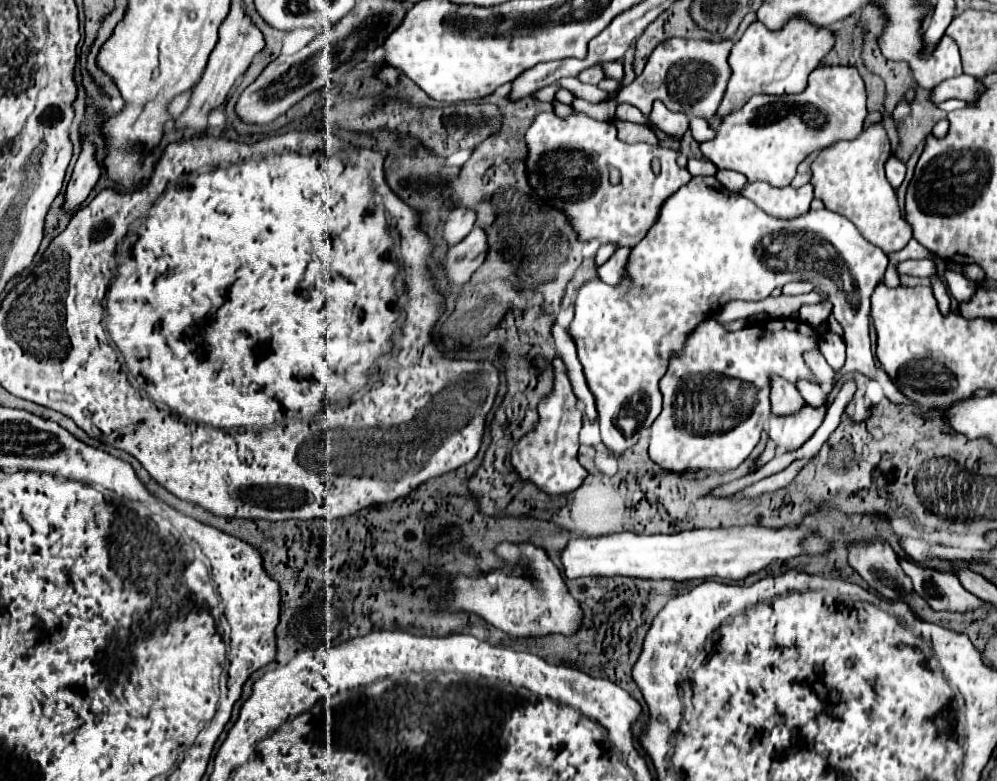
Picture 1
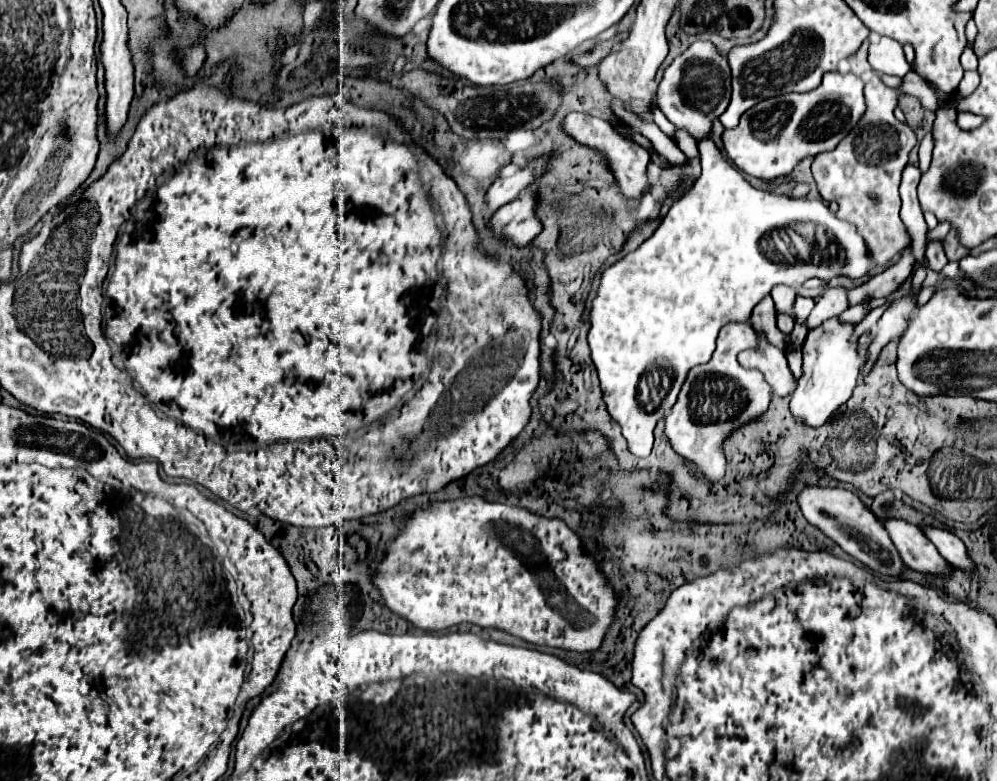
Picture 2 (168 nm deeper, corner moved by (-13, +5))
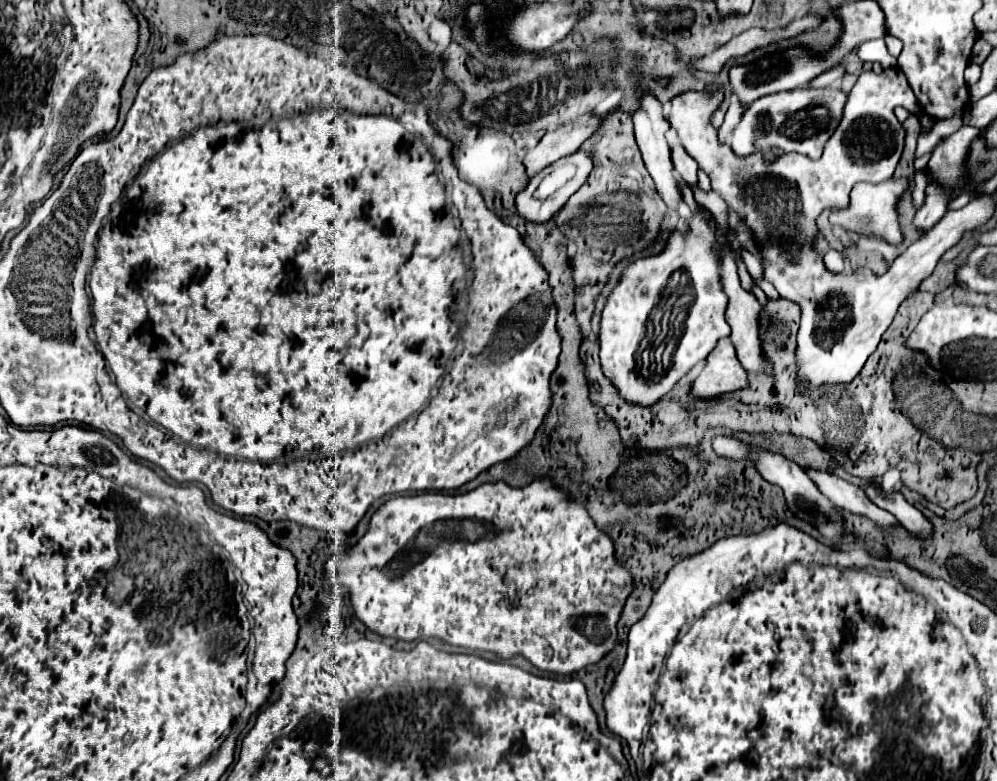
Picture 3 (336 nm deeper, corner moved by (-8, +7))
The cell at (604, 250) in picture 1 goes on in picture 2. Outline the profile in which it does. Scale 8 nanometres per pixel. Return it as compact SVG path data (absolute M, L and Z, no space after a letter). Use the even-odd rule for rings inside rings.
M647 194L642 198L641 204L638 208L638 212L644 214L643 218L640 219L640 222L645 224L647 220L654 220L658 216L660 209L661 203L655 202L652 199L652 195Z

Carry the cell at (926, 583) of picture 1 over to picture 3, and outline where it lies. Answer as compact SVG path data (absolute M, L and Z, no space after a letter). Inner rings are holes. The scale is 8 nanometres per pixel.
M802 467L802 469L806 475L810 475L810 479L816 483L816 487L822 491L822 495L828 497L834 505L838 505L850 513L864 515L864 517L872 519L874 523L878 523L882 529L892 529L894 525L898 525L894 515L876 507L866 495L862 495L860 487L846 483L844 479L828 473L828 471L820 471L816 467Z

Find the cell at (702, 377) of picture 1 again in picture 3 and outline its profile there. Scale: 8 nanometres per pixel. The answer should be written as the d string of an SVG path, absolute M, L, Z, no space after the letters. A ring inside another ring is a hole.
M728 337L720 339L718 345L712 349L712 353L706 359L704 371L694 379L694 395L702 395L702 399L712 399L714 395L738 391L746 387L746 371L738 363L734 345Z

